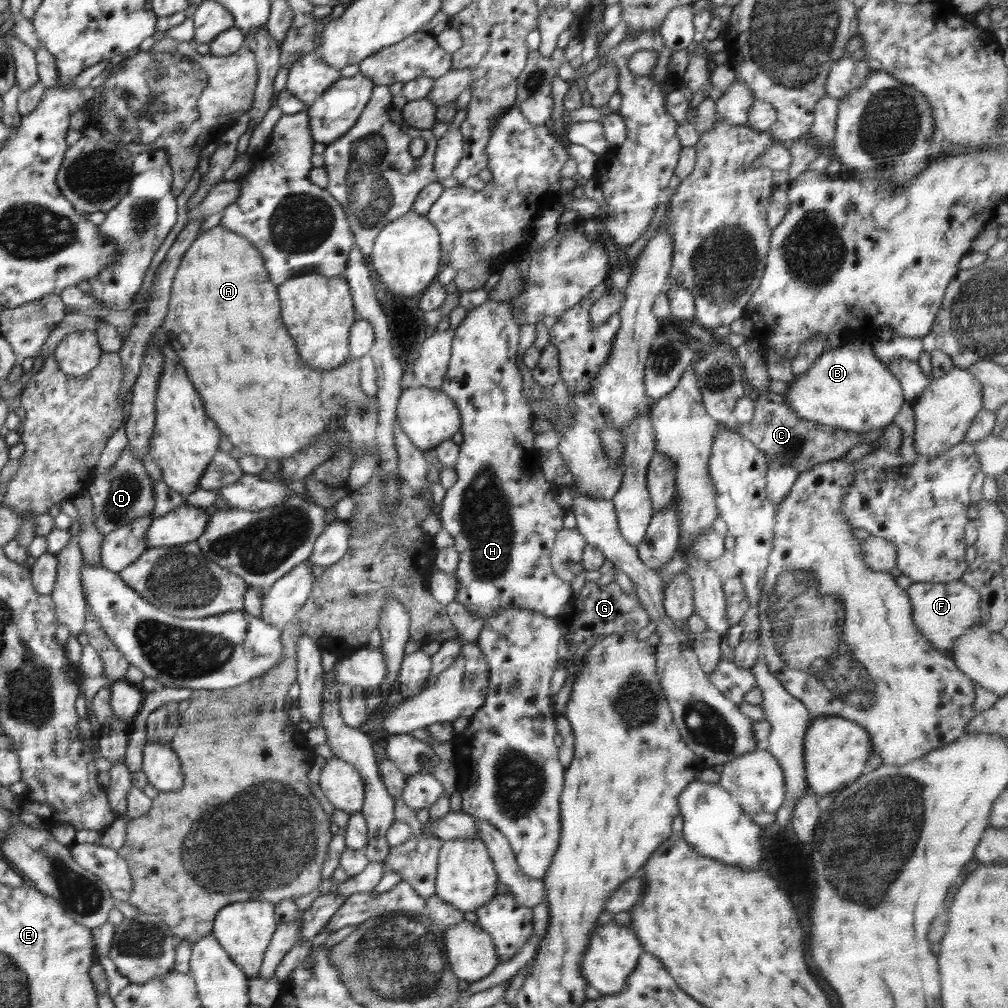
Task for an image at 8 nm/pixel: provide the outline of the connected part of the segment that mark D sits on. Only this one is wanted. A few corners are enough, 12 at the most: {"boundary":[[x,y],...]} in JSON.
{"boundary":[[128,444],[88,487],[102,536],[155,515],[152,478]]}

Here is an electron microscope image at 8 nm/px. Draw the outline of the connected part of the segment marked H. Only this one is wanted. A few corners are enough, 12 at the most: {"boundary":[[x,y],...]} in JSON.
{"boundary":[[510,302],[454,331],[456,602],[555,618],[544,479]]}

